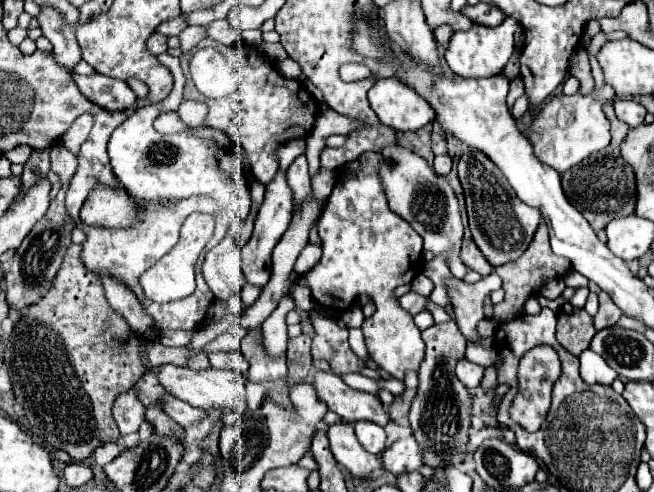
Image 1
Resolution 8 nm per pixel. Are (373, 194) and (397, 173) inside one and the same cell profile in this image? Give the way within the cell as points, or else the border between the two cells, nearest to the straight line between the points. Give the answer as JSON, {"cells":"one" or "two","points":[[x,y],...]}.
{"cells":"two","points":[[381,152],[386,157],[388,163],[388,165],[381,167],[379,173],[389,207],[397,215],[405,219],[423,238],[424,253]]}

